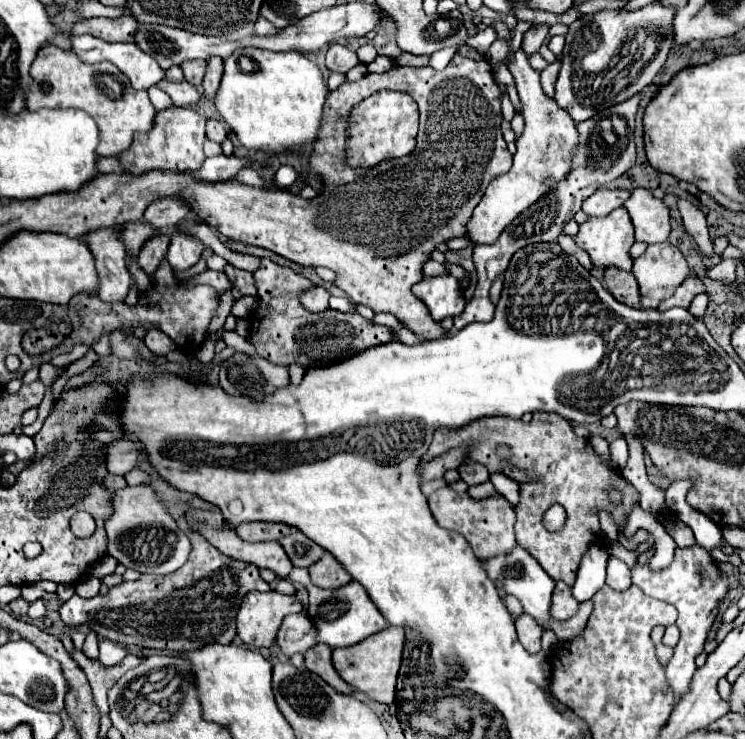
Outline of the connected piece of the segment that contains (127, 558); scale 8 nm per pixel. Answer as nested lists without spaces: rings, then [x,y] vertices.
[[[136,485],[116,491],[114,513],[106,521],[108,555],[128,569],[140,573],[166,575],[182,567],[192,551],[190,539],[180,531],[176,519],[168,513],[166,503],[150,485]]]

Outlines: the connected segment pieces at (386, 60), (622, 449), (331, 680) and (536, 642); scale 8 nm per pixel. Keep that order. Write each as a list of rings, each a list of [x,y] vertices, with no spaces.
[[[376,57],[372,63],[368,63],[368,71],[370,73],[384,73],[392,67],[392,59],[390,57]]]
[[[618,437],[610,443],[610,459],[612,459],[612,467],[624,469],[626,459],[628,459],[628,445],[622,437]]]
[[[316,645],[308,649],[304,653],[304,659],[306,659],[306,667],[318,677],[322,677],[330,687],[334,687],[342,695],[352,695],[352,687],[344,679],[340,679],[340,675],[332,665],[332,649],[328,645]]]
[[[526,613],[518,615],[514,621],[516,621],[518,639],[520,639],[520,643],[526,647],[526,651],[530,651],[530,653],[540,651],[542,629],[536,625],[536,621],[534,621],[530,615],[526,615]]]

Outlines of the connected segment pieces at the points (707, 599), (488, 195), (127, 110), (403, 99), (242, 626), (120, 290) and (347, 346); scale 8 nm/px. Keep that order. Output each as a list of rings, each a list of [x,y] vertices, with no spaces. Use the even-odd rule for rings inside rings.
[[[692,545],[686,549],[676,549],[672,565],[664,571],[650,571],[648,565],[642,565],[642,567],[636,565],[632,569],[632,583],[638,585],[650,597],[662,599],[678,609],[676,625],[680,629],[680,641],[674,649],[674,657],[666,665],[666,681],[670,685],[670,691],[674,693],[674,699],[678,701],[690,689],[690,681],[696,673],[694,659],[704,649],[706,635],[718,615],[718,603],[724,599],[728,591],[728,579],[724,573],[718,571],[716,563],[702,547]]]
[[[520,49],[508,57],[508,69],[514,75],[516,89],[522,101],[524,131],[516,139],[514,165],[508,173],[498,175],[486,187],[480,205],[474,209],[472,221],[468,223],[468,237],[474,243],[494,243],[500,233],[530,205],[540,197],[550,193],[550,189],[570,173],[574,149],[578,147],[576,121],[566,113],[552,97],[548,97],[540,85],[540,75],[528,65],[528,55]]]
[[[42,47],[30,67],[34,83],[26,91],[26,109],[58,109],[76,107],[84,109],[100,127],[102,145],[96,153],[100,157],[118,157],[128,151],[136,133],[148,133],[154,127],[156,109],[148,99],[146,91],[136,91],[130,81],[110,63],[88,65],[74,57],[72,51],[62,51],[60,47]]]
[[[378,91],[358,103],[350,117],[348,161],[352,167],[374,167],[386,159],[404,157],[414,151],[418,133],[418,105],[410,95],[398,91]]]
[[[250,591],[238,611],[238,637],[250,647],[270,647],[276,639],[280,623],[290,613],[300,613],[304,607],[296,597],[276,591]]]
[[[100,229],[84,235],[86,245],[94,253],[100,277],[98,297],[106,303],[124,301],[130,291],[130,273],[124,265],[124,245],[112,229]]]
[[[262,259],[260,267],[254,271],[254,281],[258,289],[258,309],[250,315],[250,341],[256,353],[274,365],[300,363],[302,367],[326,367],[338,361],[350,359],[380,343],[396,339],[396,335],[382,325],[366,321],[358,313],[348,315],[334,309],[322,313],[306,311],[300,295],[312,287],[312,281],[304,275],[292,271],[290,267]]]

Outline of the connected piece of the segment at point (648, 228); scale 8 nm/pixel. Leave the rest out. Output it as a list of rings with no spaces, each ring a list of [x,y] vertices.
[[[634,189],[630,199],[624,203],[636,229],[636,241],[664,243],[670,235],[670,213],[668,207],[650,195],[648,189]]]

